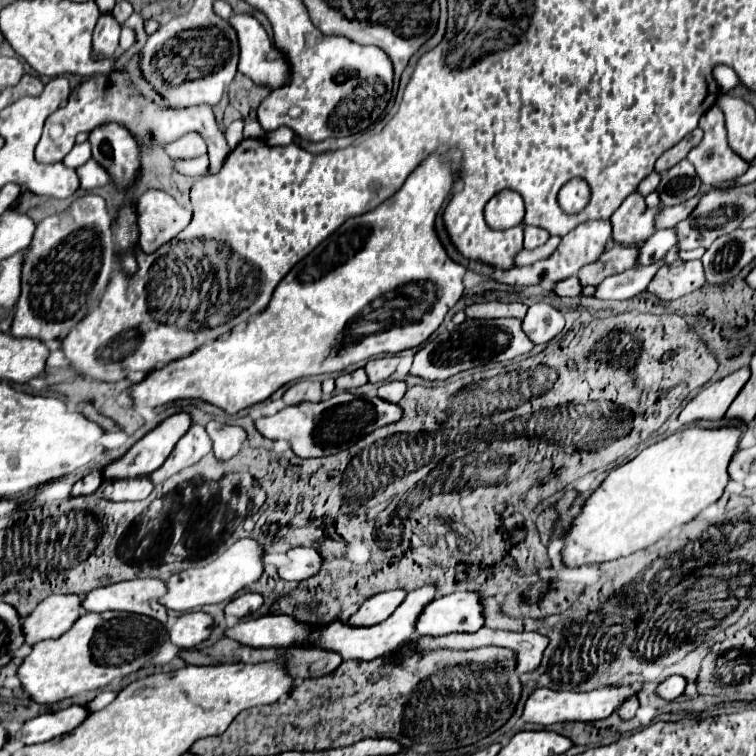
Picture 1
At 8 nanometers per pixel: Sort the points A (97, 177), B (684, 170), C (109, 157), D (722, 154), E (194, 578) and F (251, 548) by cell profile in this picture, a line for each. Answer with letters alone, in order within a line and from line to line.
A
B
C
D
E F

